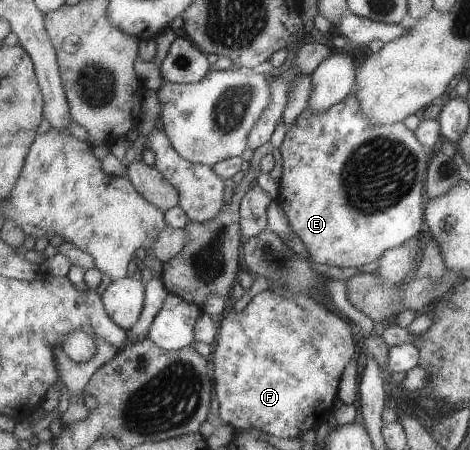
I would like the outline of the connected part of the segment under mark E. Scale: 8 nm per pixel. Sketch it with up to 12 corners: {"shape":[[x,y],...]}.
{"shape":[[354,93],[287,128],[278,203],[314,263],[426,228],[432,159]]}

